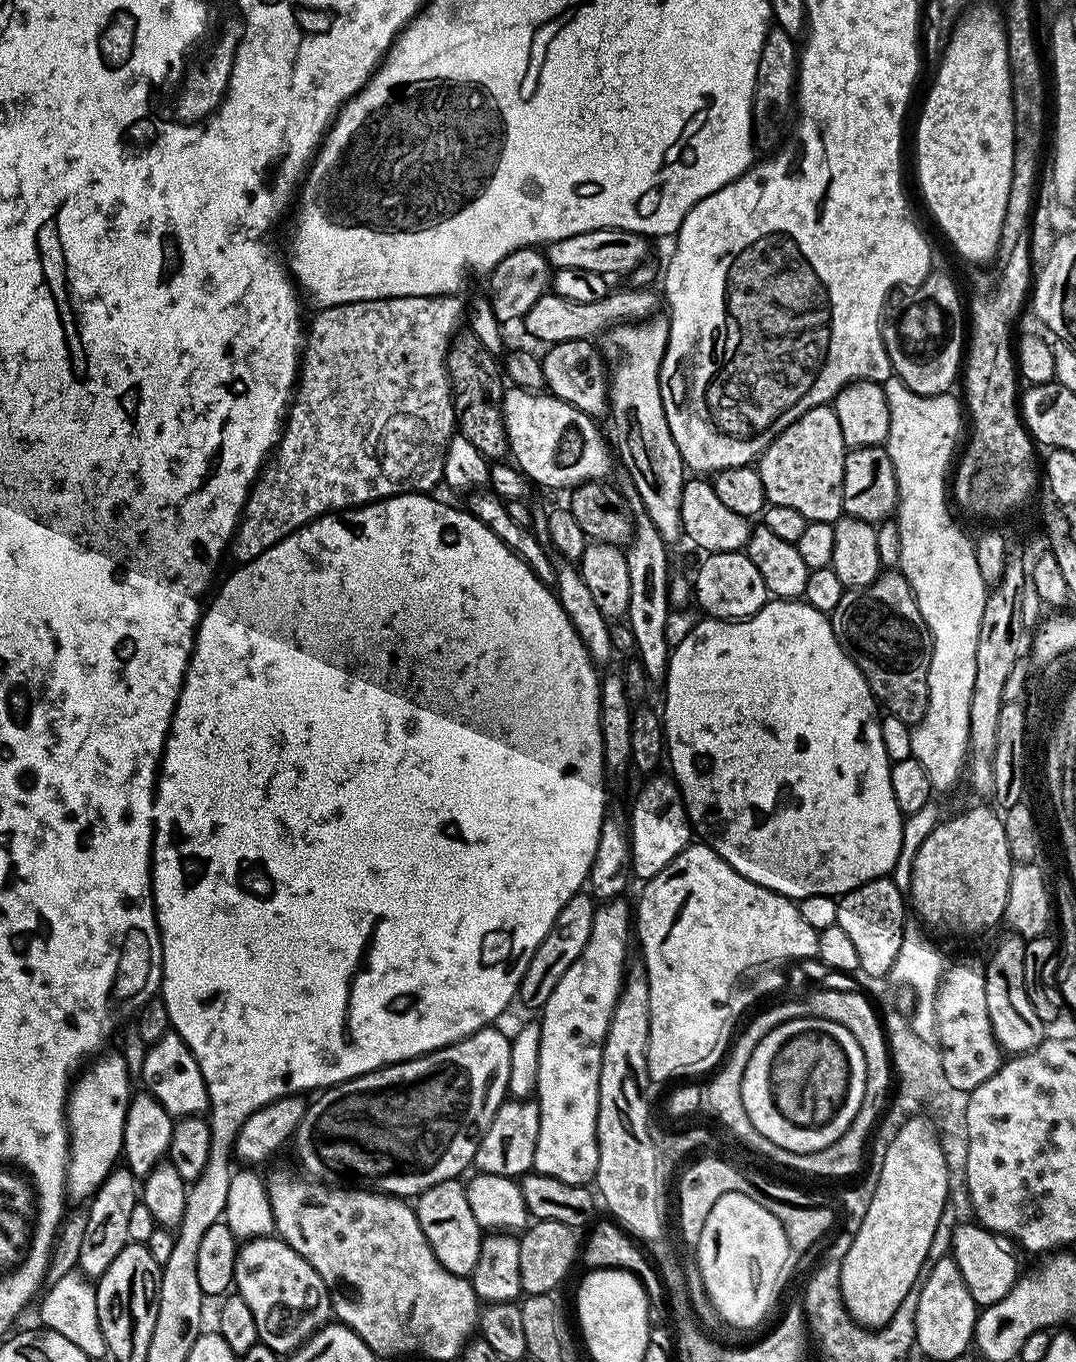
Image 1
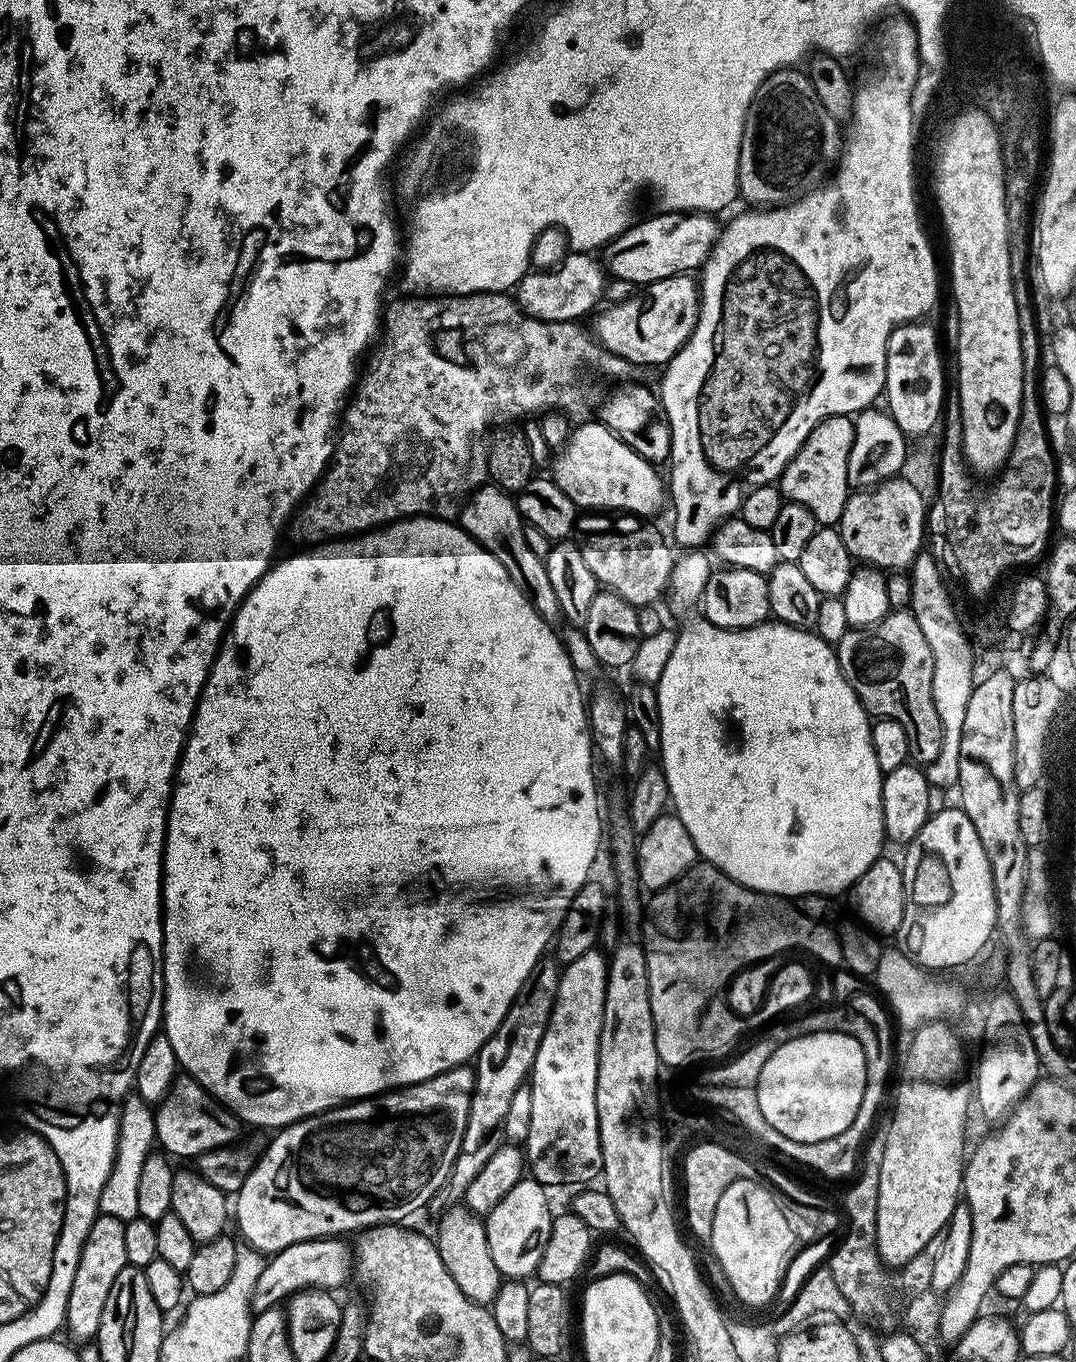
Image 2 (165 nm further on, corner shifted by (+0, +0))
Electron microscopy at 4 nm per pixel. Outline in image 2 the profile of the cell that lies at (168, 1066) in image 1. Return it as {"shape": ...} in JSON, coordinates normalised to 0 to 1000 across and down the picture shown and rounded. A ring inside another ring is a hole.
{"shape":[[[174,789],[164,789],[144,814],[145,836],[144,839],[152,843],[157,849],[176,849],[181,850],[200,843],[210,843],[220,839],[223,834],[224,823],[204,811],[182,793]]]}

